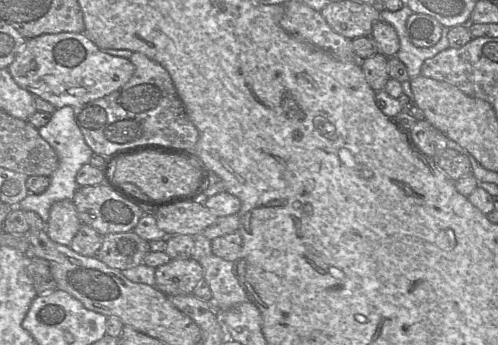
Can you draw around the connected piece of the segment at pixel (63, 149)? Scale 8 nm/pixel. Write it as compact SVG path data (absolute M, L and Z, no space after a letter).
M64 106L56 109L51 114L50 121L45 126L39 128L38 131L42 138L55 150L59 159L59 166L50 176L50 185L45 192L42 194L29 193L16 207L19 207L23 211L37 213L46 224L49 220L50 208L53 203L60 200L73 201L78 188L76 175L83 165L89 164L94 152L85 142L84 136L76 123L74 108L72 106Z

